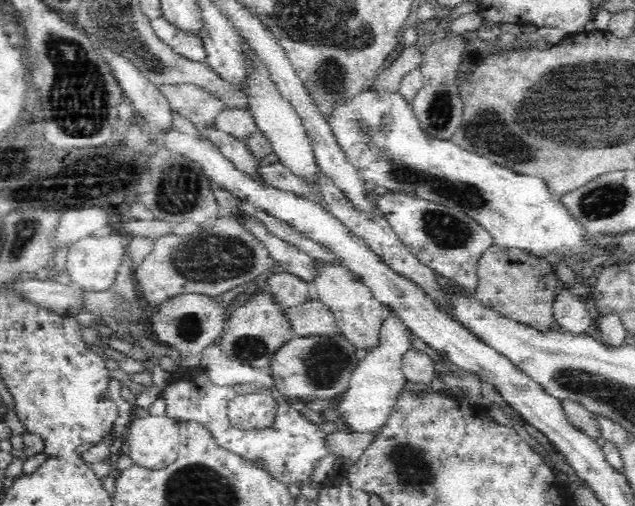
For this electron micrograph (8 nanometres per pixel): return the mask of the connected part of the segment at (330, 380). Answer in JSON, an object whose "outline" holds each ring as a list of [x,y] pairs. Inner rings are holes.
{"outline":[[[342,334],[294,337],[281,344],[270,357],[268,372],[274,379],[274,386],[278,392],[283,396],[288,396],[288,399],[300,400],[301,402],[313,399],[329,401],[346,392],[349,387],[351,377],[359,364],[359,358],[355,353],[356,350],[357,348],[348,342]]]}

